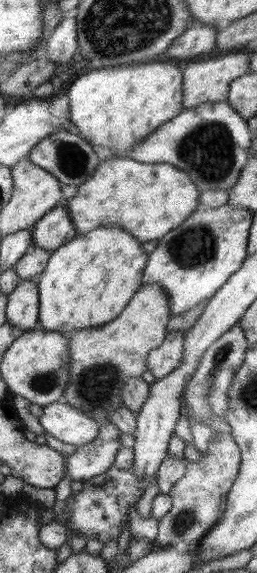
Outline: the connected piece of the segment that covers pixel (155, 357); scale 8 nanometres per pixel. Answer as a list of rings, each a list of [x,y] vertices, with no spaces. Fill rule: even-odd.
[[[171,330],[164,342],[147,356],[146,369],[157,379],[164,378],[179,368],[185,352],[185,333]]]

